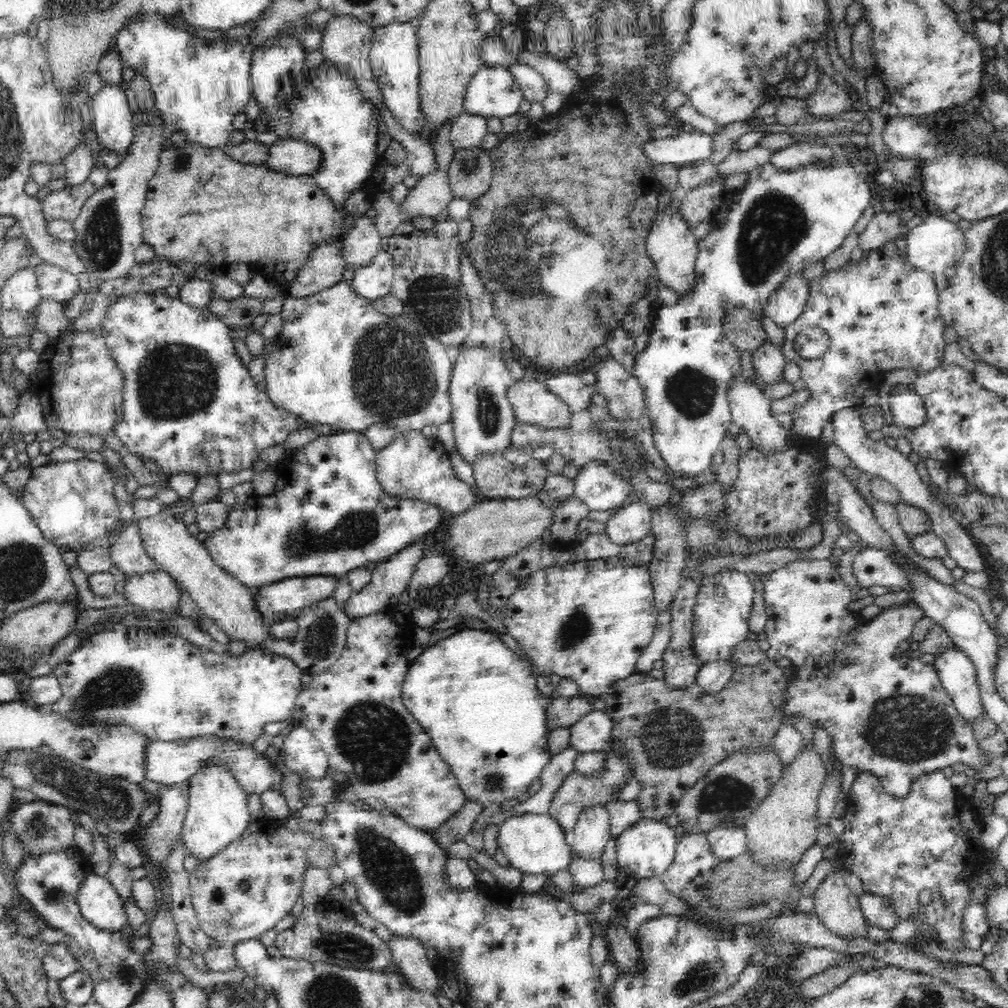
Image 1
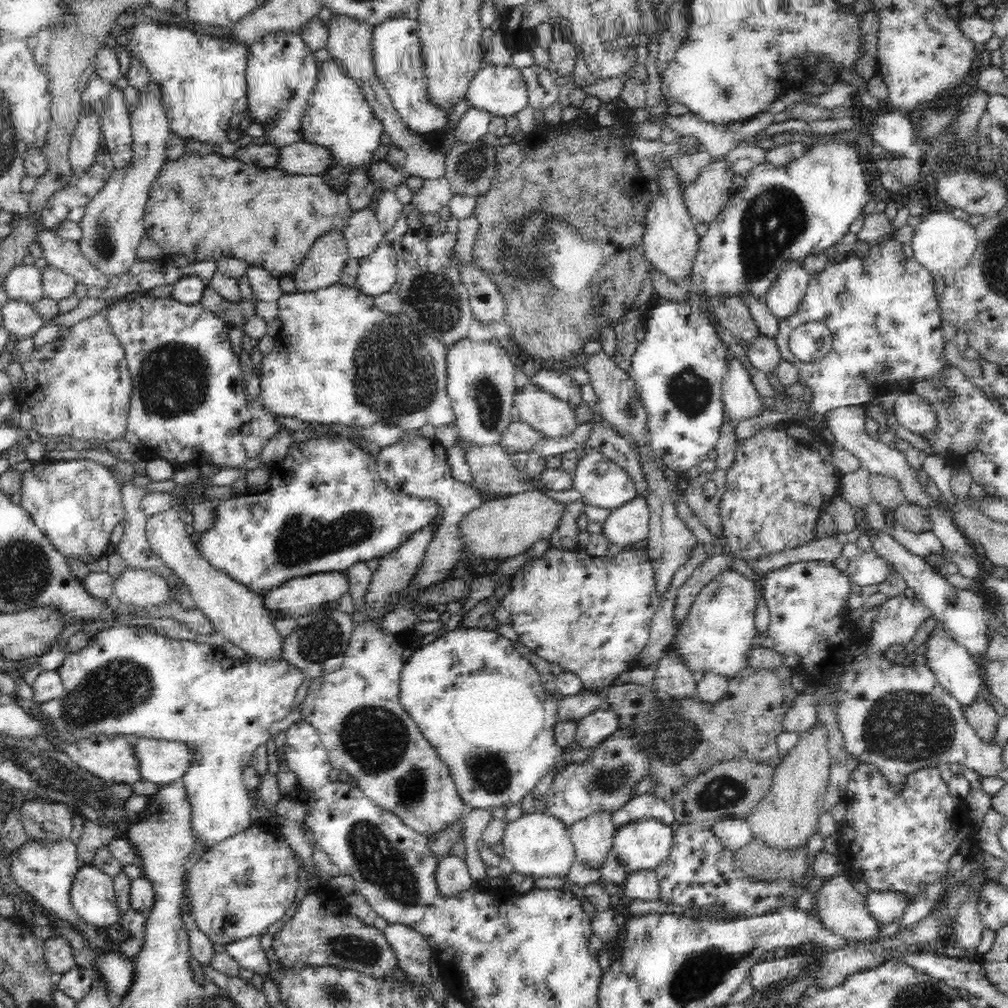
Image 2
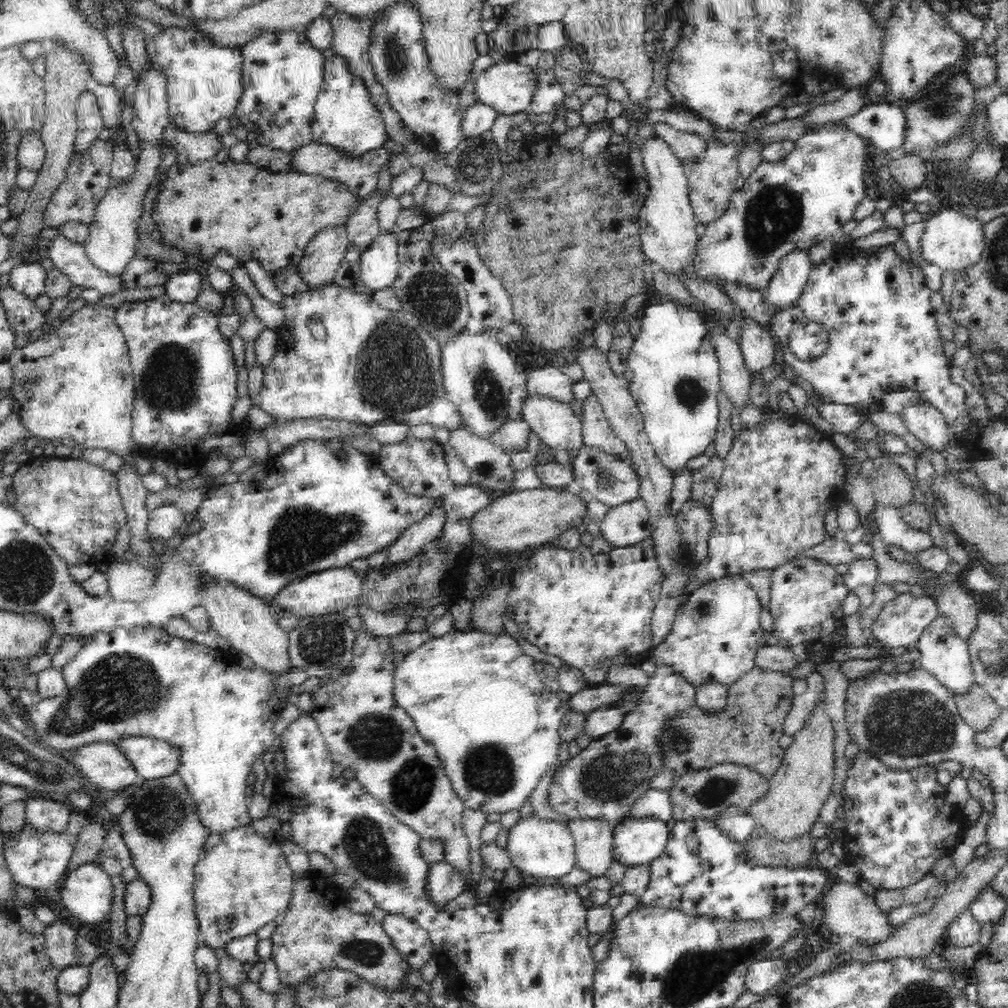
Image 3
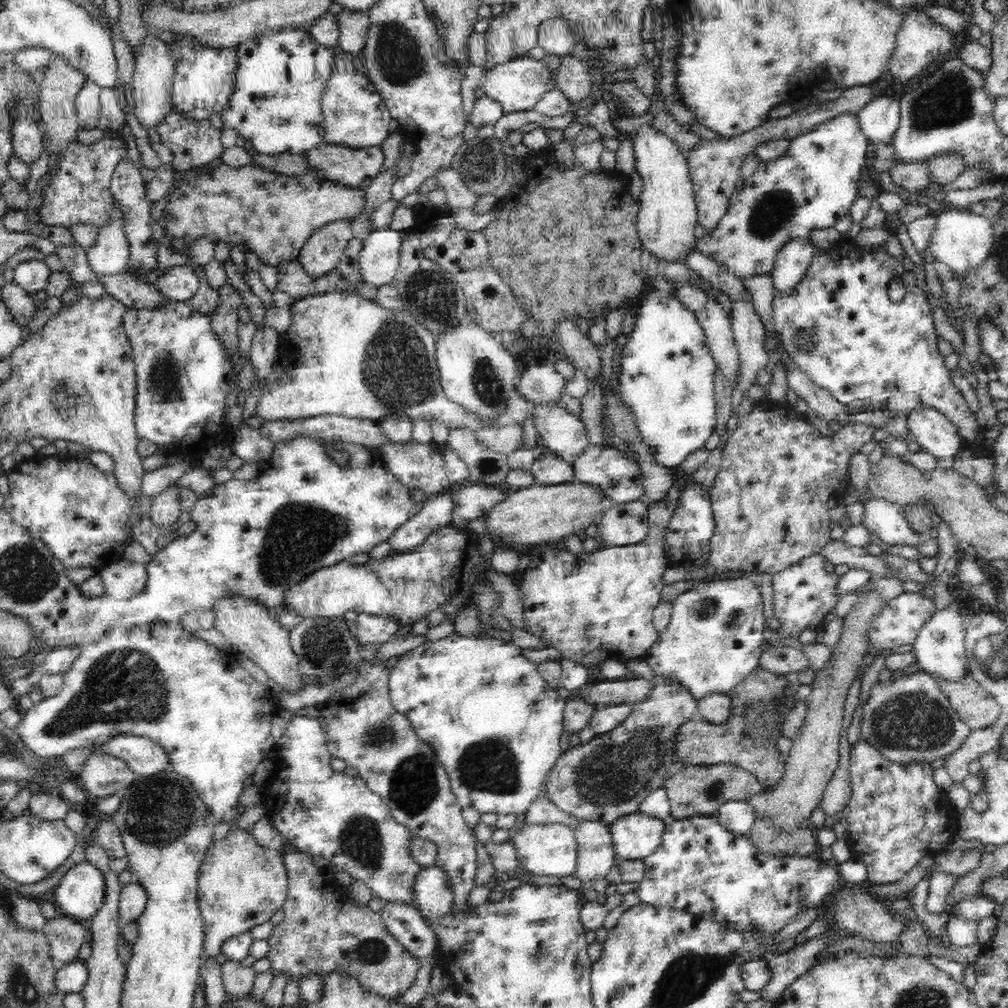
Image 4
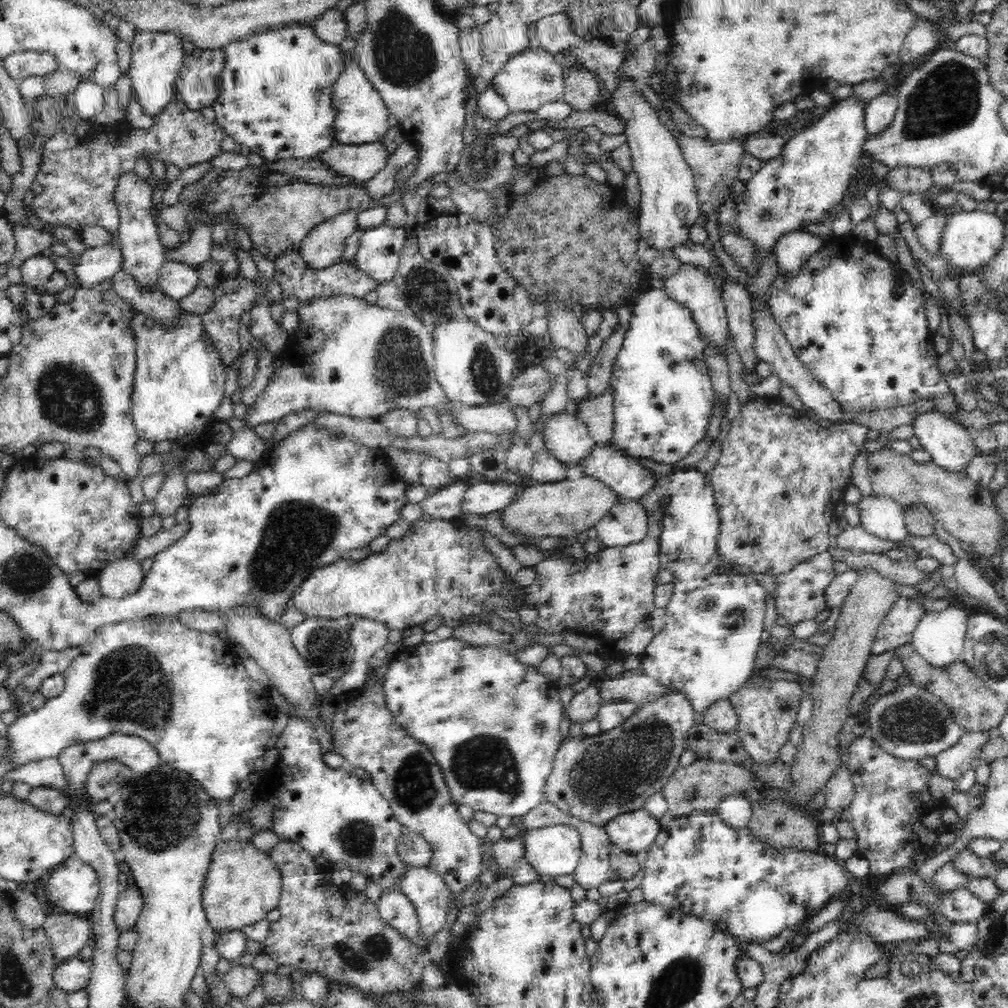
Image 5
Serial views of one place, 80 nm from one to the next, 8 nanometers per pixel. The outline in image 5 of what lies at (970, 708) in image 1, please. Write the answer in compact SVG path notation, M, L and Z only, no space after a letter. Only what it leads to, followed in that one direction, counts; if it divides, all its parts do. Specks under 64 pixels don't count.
M954 604L939 612L924 613L914 629L911 642L924 661L928 661L932 667L947 669L952 663L960 661L968 619L968 612Z

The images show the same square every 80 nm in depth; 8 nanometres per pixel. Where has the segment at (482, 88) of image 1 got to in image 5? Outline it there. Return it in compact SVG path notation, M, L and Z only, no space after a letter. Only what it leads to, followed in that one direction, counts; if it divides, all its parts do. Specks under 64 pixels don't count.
M528 47L512 55L504 67L493 76L489 88L508 105L509 112L537 112L538 108L552 100L564 100L564 68L557 63L557 56L542 47Z

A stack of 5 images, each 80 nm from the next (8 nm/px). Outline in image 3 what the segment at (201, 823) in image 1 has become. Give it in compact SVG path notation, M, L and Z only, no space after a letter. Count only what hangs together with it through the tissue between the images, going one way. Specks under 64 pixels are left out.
M146 625L140 627L120 628L117 627L106 634L97 634L90 638L82 645L78 654L74 656L70 662L62 666L62 674L65 680L64 690L55 697L47 698L46 700L36 699L35 703L28 708L28 726L32 729L32 734L36 736L34 744L46 748L52 753L70 754L73 747L84 746L85 743L90 742L112 742L118 741L126 737L148 737L156 740L162 740L170 743L174 747L178 747L180 752L183 752L183 762L179 768L179 776L182 778L184 785L188 787L189 794L192 796L194 802L197 803L197 815L200 826L204 827L208 833L224 834L231 833L232 830L239 829L240 826L249 825L252 820L248 811L248 776L253 773L252 767L257 759L269 750L274 742L275 735L272 728L278 720L280 713L286 707L286 697L290 694L286 693L286 688L291 686L298 686L309 676L299 668L293 667L288 671L281 673L274 673L267 669L255 666L252 669L240 668L239 664L229 664L228 656L231 654L231 649L217 648L213 649L209 646L198 644L194 641L187 641L183 638L170 635L162 629L162 625Z

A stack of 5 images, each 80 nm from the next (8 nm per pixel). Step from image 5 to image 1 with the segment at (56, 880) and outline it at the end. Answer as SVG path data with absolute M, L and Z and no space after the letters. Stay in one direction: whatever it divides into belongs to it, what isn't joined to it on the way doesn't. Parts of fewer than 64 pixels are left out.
M90 870L79 892L81 915L96 928L110 933L127 925L125 900L106 877Z

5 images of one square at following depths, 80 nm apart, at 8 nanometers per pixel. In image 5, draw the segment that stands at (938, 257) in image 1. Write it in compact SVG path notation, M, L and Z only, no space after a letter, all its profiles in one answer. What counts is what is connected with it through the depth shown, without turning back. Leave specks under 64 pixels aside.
M982 210L962 211L947 218L944 232L942 232L942 244L938 254L951 264L957 266L960 274L974 272L984 266L997 252L1003 240L1005 221L996 213L986 213Z

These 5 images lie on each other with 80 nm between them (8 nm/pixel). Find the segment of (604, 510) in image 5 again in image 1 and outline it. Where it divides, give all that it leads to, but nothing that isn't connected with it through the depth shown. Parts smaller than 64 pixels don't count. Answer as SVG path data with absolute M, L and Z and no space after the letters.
M530 494L518 500L485 500L454 516L446 528L446 544L452 556L464 558L469 563L502 561L519 554L522 548L532 544L536 538L541 538L544 531L551 528L552 520L554 506L544 496Z

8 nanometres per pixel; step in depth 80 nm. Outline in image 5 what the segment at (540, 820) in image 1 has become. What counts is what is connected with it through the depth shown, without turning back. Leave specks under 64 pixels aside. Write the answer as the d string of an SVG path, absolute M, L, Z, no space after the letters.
M555 825L530 829L524 835L524 857L538 874L573 874L582 852L580 834L574 826Z

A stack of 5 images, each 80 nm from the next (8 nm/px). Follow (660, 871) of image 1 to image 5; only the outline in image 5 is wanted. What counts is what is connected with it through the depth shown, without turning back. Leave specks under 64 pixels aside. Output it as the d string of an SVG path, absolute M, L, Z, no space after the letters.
M646 809L620 814L605 826L612 845L629 856L641 857L650 850L664 828Z

